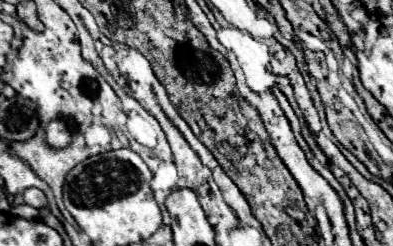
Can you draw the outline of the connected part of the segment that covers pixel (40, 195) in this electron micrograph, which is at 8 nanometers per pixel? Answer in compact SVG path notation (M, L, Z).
M27 189L27 191L23 193L23 199L25 199L27 205L31 205L31 207L35 207L35 209L47 207L47 197L45 197L45 193L43 193L41 189Z

